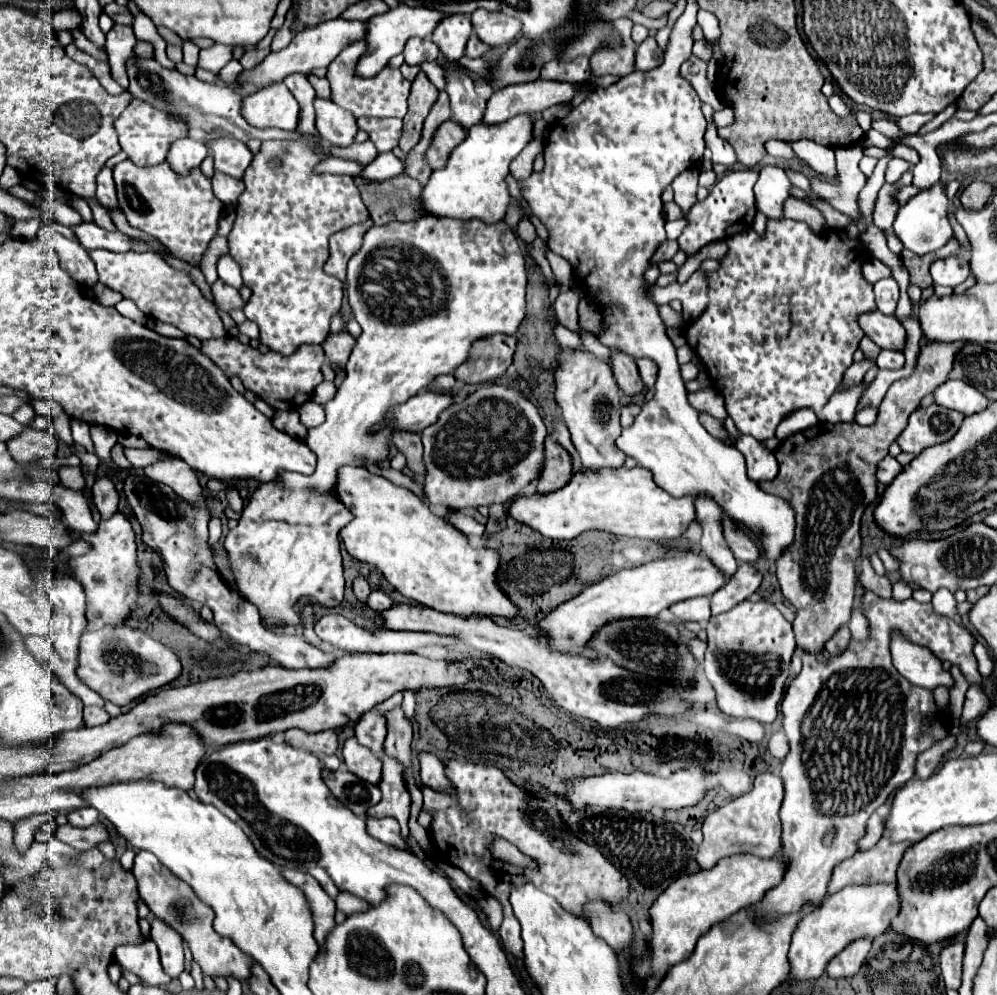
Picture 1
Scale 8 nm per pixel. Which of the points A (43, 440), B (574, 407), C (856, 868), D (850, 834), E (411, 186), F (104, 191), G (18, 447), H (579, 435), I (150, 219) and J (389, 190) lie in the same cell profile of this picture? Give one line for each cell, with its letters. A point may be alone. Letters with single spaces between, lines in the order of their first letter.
A G
B H
C
D
E J
F
I

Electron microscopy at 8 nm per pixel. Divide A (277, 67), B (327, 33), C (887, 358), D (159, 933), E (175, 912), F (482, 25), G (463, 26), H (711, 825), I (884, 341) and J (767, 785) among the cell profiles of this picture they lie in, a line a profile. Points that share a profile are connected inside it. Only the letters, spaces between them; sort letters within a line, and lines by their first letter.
A B
C
D
E
F
G
H J
I

